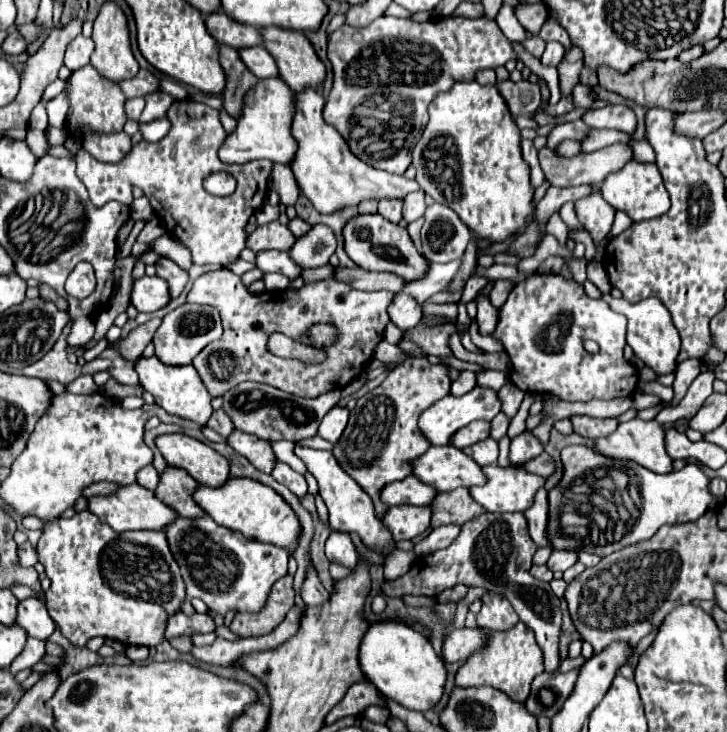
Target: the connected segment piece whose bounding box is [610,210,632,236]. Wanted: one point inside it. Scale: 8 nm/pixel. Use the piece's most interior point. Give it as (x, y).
(621, 221)

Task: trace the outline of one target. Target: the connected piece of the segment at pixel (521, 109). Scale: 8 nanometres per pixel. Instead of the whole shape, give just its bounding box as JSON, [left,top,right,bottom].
[496,80,542,116]

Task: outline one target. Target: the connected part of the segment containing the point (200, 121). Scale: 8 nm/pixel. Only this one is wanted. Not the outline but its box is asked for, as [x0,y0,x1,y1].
[76,100,272,266]

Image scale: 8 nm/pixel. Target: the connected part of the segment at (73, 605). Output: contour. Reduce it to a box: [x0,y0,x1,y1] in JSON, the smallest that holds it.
[36,510,186,646]

